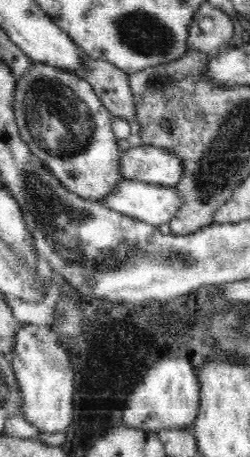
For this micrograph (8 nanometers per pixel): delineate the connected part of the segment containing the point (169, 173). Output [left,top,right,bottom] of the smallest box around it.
[119,144,184,187]

